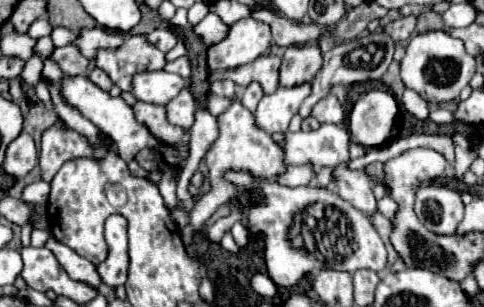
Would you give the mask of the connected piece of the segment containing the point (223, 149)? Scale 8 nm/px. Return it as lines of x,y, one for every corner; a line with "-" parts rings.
237,98
231,100
233,104
217,116
217,124
219,124
219,138
211,144
211,148
207,150
205,154
205,162
207,162
207,168
209,168
209,182
211,182
211,188
209,192
201,194
201,198
197,200
191,216
189,216
189,222
187,226
181,230
181,238
185,242
185,246
193,244
193,234
201,232
205,222
209,220
209,216
221,206
225,204
225,200
229,200
235,192
235,186
225,178
225,172
233,170
233,172
249,172
253,178
261,178
261,180
273,180
275,176
279,176
283,170
285,170
285,164
283,164
283,152
279,148
277,142
273,142
273,138
257,128
257,124
253,122
253,114
243,108
239,104

